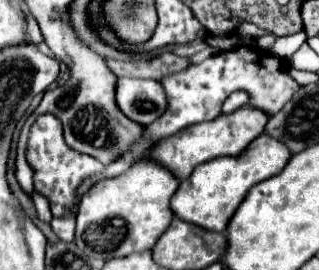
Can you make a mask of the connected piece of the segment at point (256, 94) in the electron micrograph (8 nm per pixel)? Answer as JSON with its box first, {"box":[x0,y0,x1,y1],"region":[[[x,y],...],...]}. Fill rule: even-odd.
{"box":[78,48,300,196],"region":[[[236,48],[236,50],[216,54],[216,56],[204,60],[200,64],[194,64],[194,66],[190,66],[190,68],[186,68],[174,76],[164,78],[162,86],[166,88],[166,96],[168,96],[168,104],[170,104],[168,110],[158,120],[154,120],[154,124],[146,126],[146,134],[142,136],[140,142],[136,142],[132,146],[132,150],[126,156],[118,158],[114,164],[108,164],[106,170],[102,172],[102,176],[94,176],[94,178],[86,180],[82,184],[82,188],[78,190],[80,196],[94,182],[104,180],[104,178],[114,178],[114,176],[126,172],[134,160],[138,160],[142,154],[146,154],[156,144],[156,140],[162,140],[162,138],[166,138],[166,136],[170,136],[170,134],[174,134],[186,126],[214,120],[220,114],[220,106],[224,104],[224,100],[236,90],[248,92],[248,96],[250,96],[248,106],[264,112],[266,116],[278,114],[294,98],[294,94],[300,90],[300,84],[286,72],[284,60],[264,52],[260,48]]]}

